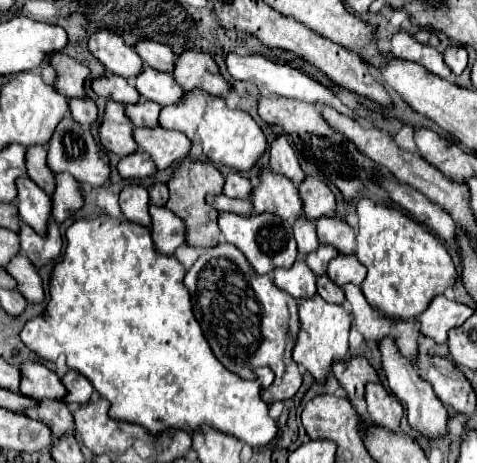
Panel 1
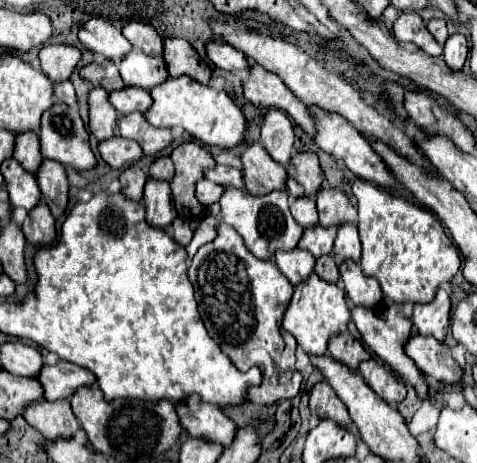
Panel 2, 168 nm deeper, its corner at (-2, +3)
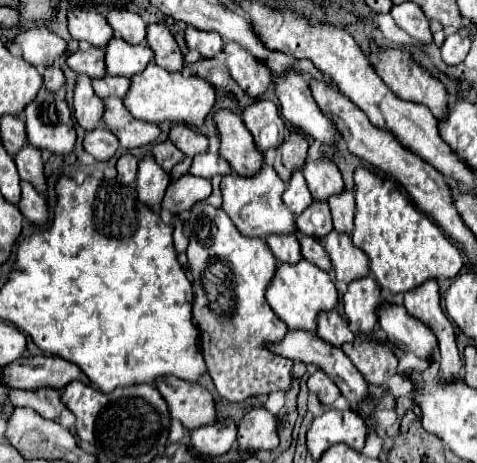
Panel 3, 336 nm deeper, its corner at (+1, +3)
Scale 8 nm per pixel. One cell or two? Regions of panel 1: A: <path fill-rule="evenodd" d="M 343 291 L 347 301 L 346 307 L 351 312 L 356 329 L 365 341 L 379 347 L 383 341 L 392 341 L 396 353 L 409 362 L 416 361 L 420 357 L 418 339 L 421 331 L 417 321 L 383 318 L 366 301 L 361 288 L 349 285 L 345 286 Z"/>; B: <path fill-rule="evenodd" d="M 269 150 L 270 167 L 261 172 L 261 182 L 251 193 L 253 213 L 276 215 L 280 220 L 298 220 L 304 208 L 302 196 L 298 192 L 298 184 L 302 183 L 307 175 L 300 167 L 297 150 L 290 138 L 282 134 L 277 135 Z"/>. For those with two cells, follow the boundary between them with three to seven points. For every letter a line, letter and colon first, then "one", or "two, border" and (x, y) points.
A: one
B: two, border (267, 169), (287, 177), (297, 186)

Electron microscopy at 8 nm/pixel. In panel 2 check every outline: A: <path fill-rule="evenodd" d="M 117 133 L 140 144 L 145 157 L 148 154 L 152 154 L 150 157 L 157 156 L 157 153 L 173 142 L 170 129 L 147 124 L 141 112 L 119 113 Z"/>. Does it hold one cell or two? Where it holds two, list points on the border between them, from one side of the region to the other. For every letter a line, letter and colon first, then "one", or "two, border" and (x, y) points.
A: one

